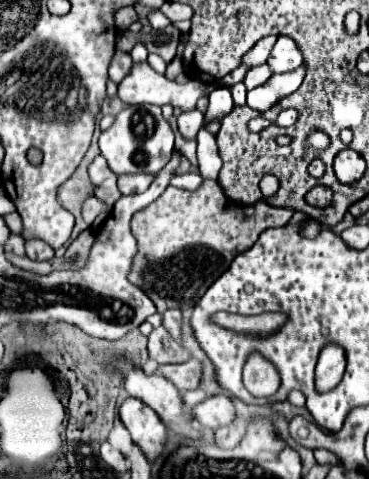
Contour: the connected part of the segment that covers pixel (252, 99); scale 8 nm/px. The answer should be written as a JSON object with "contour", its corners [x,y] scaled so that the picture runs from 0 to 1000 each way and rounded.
{"contour":[[[829,136],[808,140],[802,148],[737,157],[715,177],[672,190],[672,223],[694,228],[705,236],[726,232],[753,207],[797,194],[818,177],[824,157],[829,157]]]}

